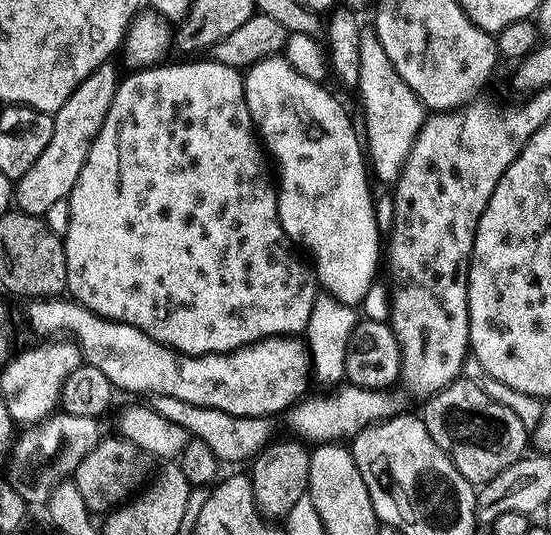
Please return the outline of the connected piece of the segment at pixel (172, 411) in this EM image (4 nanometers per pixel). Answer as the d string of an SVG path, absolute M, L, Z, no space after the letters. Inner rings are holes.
M159 395L155 398L157 413L165 419L183 427L190 438L207 443L211 447L214 458L220 461L245 461L257 456L266 441L270 438L269 421L264 417L236 417L218 409L199 407L195 403L183 403L181 399Z

